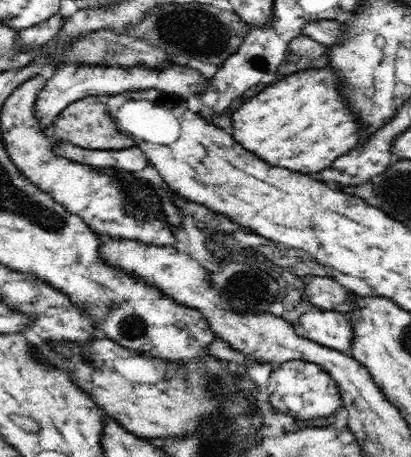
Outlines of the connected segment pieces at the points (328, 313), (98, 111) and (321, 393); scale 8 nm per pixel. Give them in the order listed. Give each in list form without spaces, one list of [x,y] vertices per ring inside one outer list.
[[[312,306],[299,318],[300,332],[306,338],[352,356],[352,321],[342,312]]]
[[[90,95],[84,100],[72,102],[68,108],[64,108],[54,120],[50,128],[51,134],[56,134],[60,140],[68,140],[74,146],[80,148],[94,148],[94,150],[120,150],[120,148],[130,148],[134,146],[134,140],[128,134],[122,134],[116,128],[116,122],[112,120],[108,108],[94,96]]]
[[[288,360],[272,370],[267,389],[271,406],[297,419],[297,422],[317,424],[343,404],[336,381],[321,366],[305,360]]]

